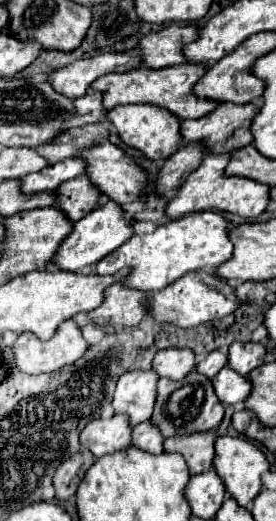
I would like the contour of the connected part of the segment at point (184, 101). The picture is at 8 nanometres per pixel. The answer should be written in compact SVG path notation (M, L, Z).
M180 63L180 65L170 65L162 69L132 69L128 73L112 73L96 79L90 87L94 91L102 93L102 107L106 111L114 109L116 105L128 105L128 103L150 103L162 109L168 109L174 113L178 119L198 119L210 113L218 103L214 101L200 101L198 97L192 95L192 87L196 81L202 77L206 71L204 65L194 65L194 63Z

